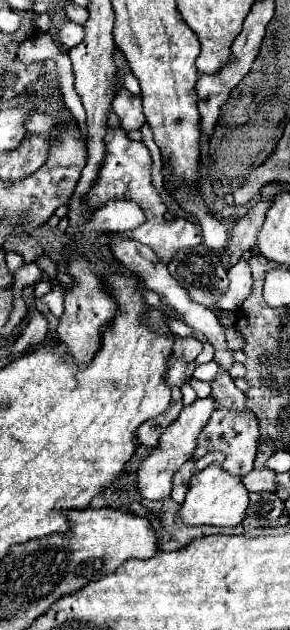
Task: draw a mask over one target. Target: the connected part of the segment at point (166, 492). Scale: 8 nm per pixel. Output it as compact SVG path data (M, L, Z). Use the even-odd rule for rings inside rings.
M212 398L196 400L194 404L184 406L180 416L164 430L164 434L158 440L158 446L150 452L150 456L144 458L144 462L140 464L140 468L136 472L136 484L138 484L138 490L140 490L142 498L146 498L146 500L164 500L164 498L170 496L172 476L188 460L188 456L192 456L192 452L196 448L196 438L202 432L202 428L206 426L212 410L214 410L214 400Z

